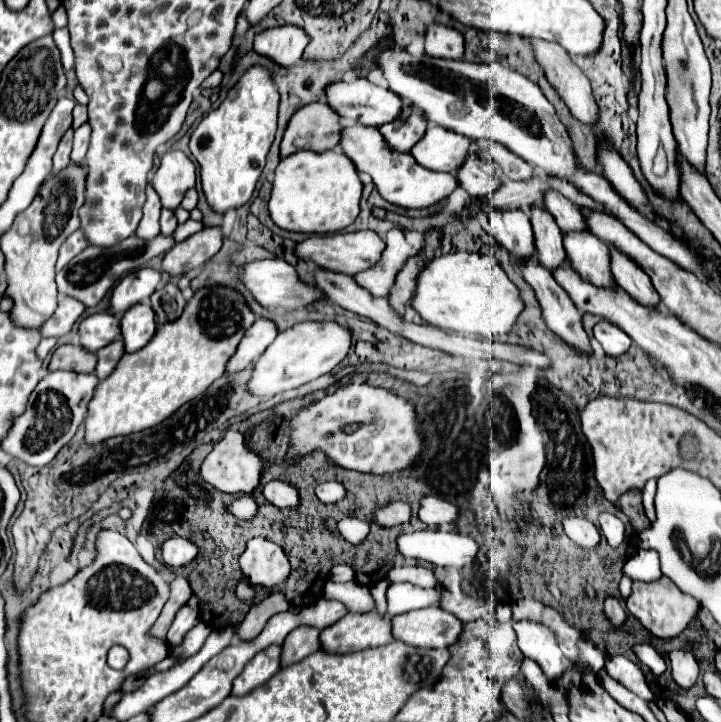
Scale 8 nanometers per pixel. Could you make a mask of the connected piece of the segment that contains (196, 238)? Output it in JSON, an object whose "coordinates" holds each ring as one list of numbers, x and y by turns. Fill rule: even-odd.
{"coordinates":[[205,228,183,242,177,242,161,262,161,272,169,276,183,276,211,260,223,244,221,228]]}

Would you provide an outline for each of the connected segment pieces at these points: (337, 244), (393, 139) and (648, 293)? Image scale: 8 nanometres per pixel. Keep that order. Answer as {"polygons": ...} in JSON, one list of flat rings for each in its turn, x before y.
{"polygons":[[[365,230,365,232,353,232,353,234,333,234,333,236,313,236,297,244,297,256,303,260,311,260,317,266,333,272,343,272,353,276,355,272,363,272,367,268,375,268,379,264,379,256,383,252,385,244,379,238,377,232]],[[407,104,407,108,403,108,403,120,383,124,379,132,385,136,391,148,399,152,409,152,413,144,423,138,427,126,429,122,425,120,423,112,419,112,419,108,415,108,413,104]],[[611,248,611,272,619,286,623,286,641,304,659,304,659,294,655,292,651,278,635,264,635,260,623,256,617,248]]]}

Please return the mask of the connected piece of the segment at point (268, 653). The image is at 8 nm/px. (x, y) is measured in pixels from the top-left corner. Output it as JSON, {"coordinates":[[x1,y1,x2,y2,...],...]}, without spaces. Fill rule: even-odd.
{"coordinates":[[281,646,267,648,263,652,257,652,243,668,243,672,235,678,233,682,233,696,243,696,249,690,265,684,281,666,279,666,279,656,281,656]]}

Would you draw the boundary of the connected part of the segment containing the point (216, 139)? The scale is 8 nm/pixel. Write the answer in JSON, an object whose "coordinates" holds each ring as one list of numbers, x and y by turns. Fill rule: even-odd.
{"coordinates":[[261,64,251,66,227,92,227,98,203,116,191,134,189,150,201,166,201,184,209,206,227,212,251,200,257,180,265,168,265,158,277,130,279,92,269,70]]}

